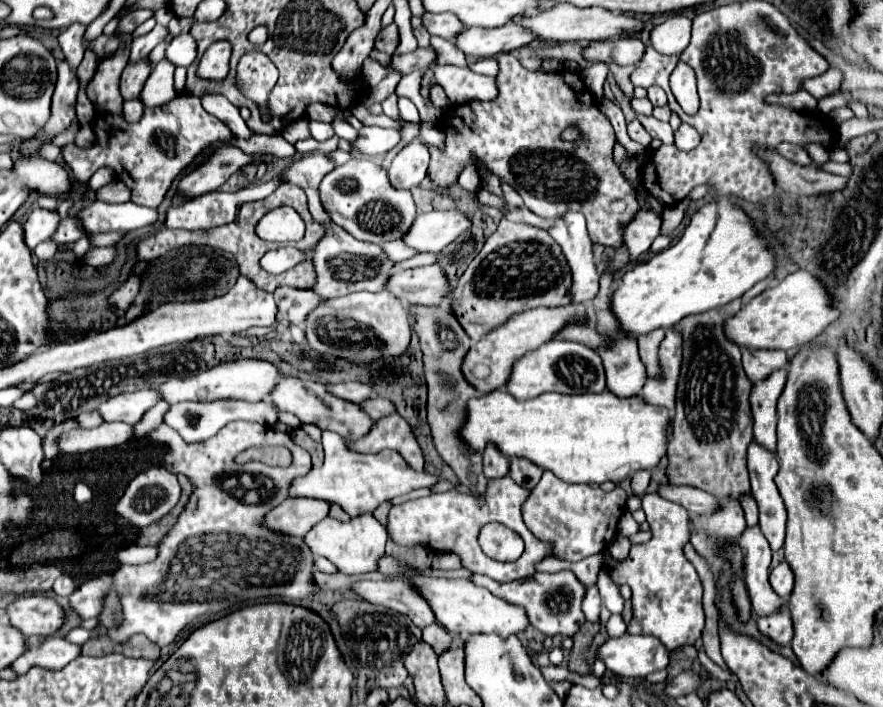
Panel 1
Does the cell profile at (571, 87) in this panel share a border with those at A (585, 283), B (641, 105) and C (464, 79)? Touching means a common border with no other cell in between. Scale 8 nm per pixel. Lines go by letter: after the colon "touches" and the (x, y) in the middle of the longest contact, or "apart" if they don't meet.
A: touches (585, 222)
B: apart
C: touches (480, 99)

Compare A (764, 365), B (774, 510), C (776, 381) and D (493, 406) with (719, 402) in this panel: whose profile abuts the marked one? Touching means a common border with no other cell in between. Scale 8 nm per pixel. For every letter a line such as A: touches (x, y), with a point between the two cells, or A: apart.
A: touches (743, 368)
B: touches (747, 466)
C: touches (751, 414)
D: touches (667, 446)

